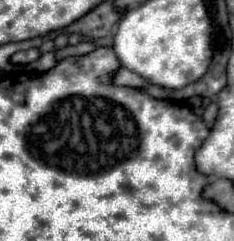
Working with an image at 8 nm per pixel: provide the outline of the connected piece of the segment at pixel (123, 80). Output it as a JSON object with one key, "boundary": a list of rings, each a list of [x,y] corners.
{"boundary":[[[118,68],[118,72],[112,78],[112,84],[114,86],[132,86],[132,88],[138,88],[138,86],[144,86],[146,80],[142,80],[140,76],[136,76],[134,72],[130,72],[126,68]]]}

